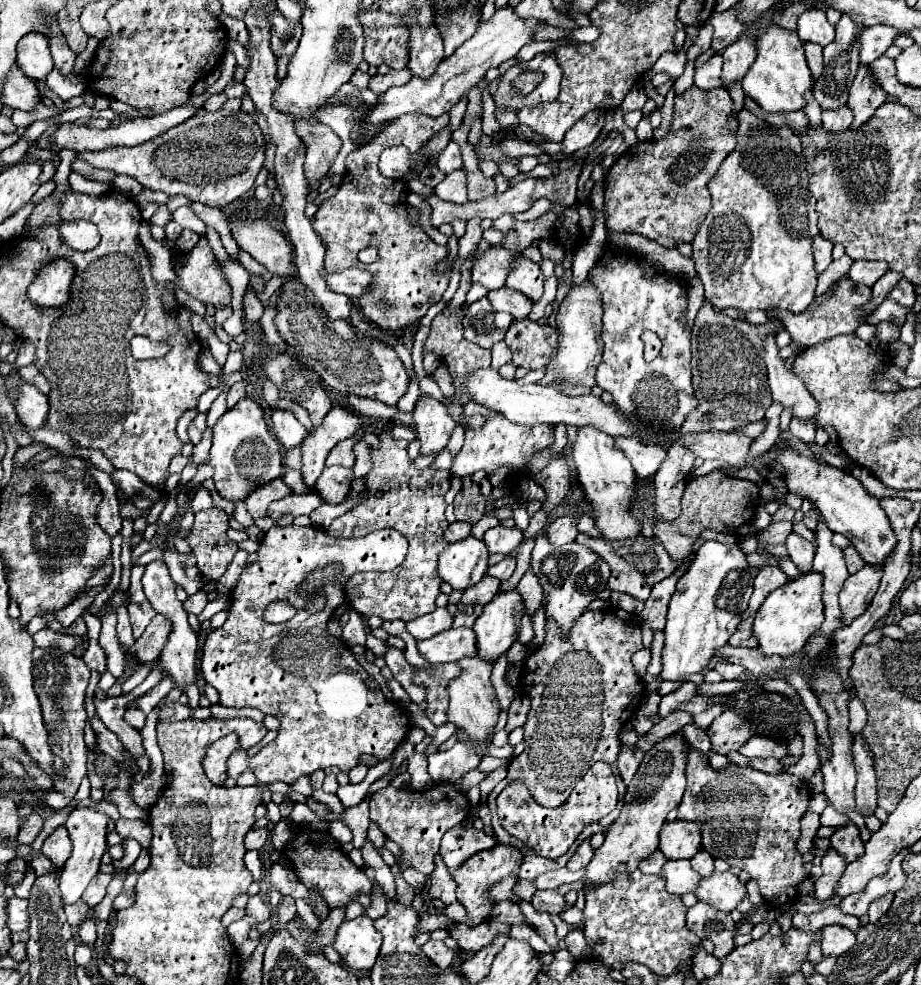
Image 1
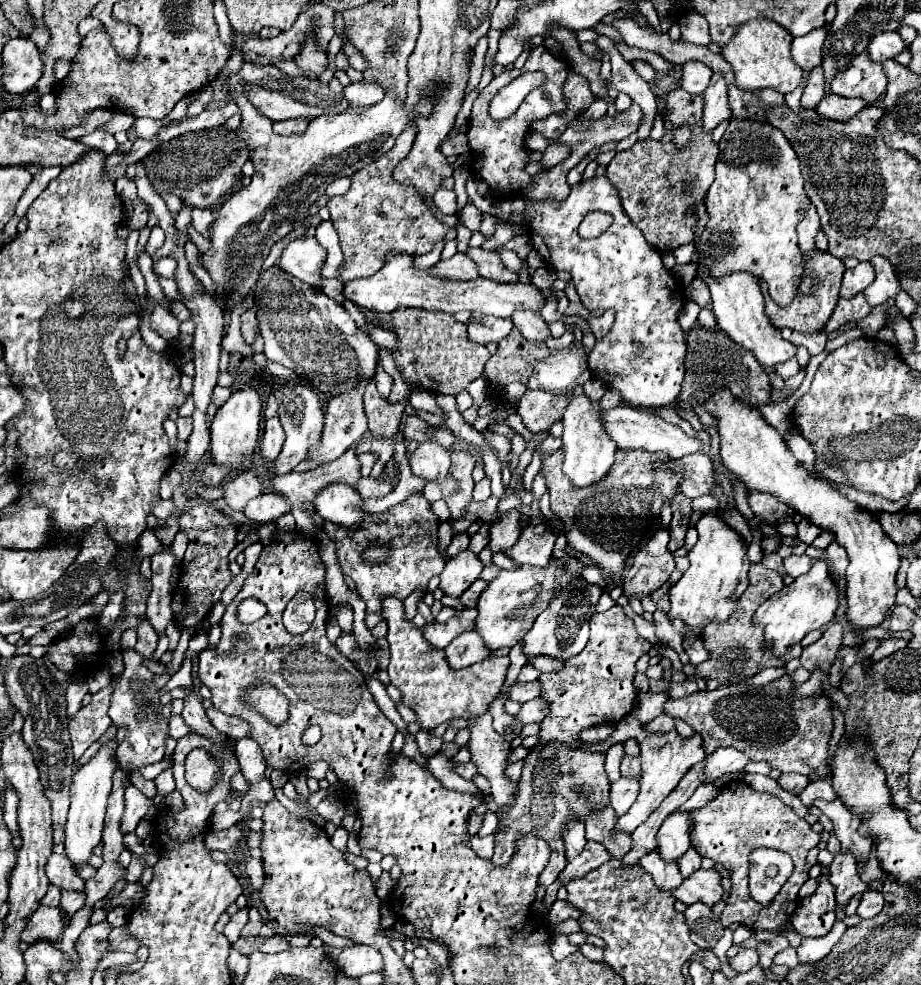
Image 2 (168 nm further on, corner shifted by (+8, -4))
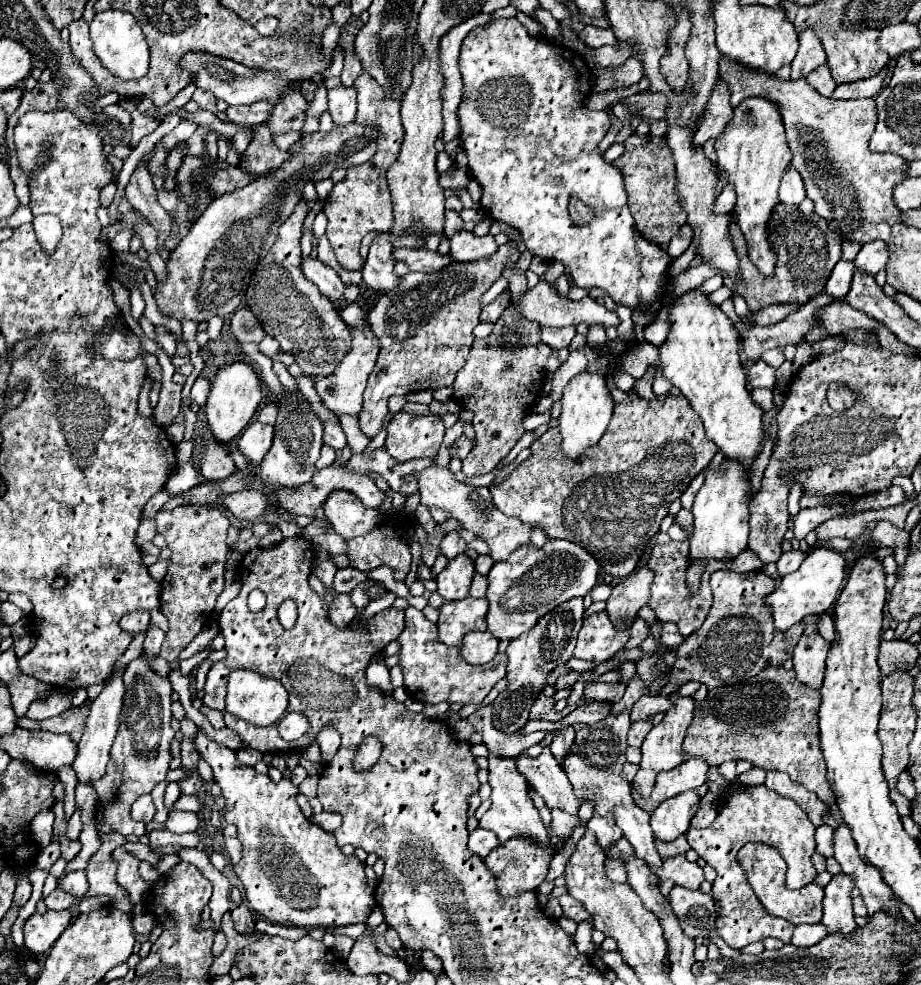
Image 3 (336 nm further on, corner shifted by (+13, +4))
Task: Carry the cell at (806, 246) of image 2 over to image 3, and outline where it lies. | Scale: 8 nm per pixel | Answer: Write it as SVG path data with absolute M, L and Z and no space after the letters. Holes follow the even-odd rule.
M789 168L781 180L779 200L789 206L799 206L805 198L807 196L805 196L805 188L803 188L803 180L801 180L799 172L795 168Z

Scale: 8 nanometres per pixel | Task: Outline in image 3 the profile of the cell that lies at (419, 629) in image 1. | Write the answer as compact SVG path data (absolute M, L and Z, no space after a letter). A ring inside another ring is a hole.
M471 596L455 602L445 602L437 620L439 636L443 644L461 646L461 638L471 630L485 630L487 600L475 600Z

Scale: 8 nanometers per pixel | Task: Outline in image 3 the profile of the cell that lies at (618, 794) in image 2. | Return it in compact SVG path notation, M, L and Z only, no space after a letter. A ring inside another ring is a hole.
M597 812L593 814L593 818L589 820L587 828L595 834L597 842L603 846L603 848L609 848L615 840L619 840L623 834L621 834L621 828L617 828L615 820L613 820L613 814L609 816L597 816Z

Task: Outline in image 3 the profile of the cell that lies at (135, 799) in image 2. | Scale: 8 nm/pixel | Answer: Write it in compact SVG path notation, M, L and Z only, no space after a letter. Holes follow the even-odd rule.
M109 832L109 836L101 836L101 848L93 854L89 866L87 866L87 878L89 878L89 892L79 898L79 902L89 900L93 896L101 896L107 894L111 896L113 904L119 910L131 912L131 900L125 888L121 888L115 882L115 864L111 860L111 852L117 846L123 846L127 840L123 836L117 836L113 832Z

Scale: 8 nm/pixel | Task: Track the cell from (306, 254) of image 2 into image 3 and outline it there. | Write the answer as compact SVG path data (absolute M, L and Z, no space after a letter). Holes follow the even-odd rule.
M305 256L301 262L301 272L305 274L307 280L311 280L321 294L329 296L329 300L339 300L339 298L347 298L349 302L355 302L359 288L357 286L343 286L341 278L337 276L337 272L329 266L325 266L319 258L315 256Z

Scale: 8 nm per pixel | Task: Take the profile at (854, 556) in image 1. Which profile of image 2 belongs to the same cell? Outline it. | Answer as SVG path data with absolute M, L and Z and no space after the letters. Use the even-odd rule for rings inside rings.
M836 540L826 548L826 560L830 564L830 570L836 578L842 578L844 572L846 572L846 566L848 566L848 554L844 550L844 546L840 546Z

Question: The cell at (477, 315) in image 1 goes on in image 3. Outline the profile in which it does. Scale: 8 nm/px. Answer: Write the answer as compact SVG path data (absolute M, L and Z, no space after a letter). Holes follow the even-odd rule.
M505 294L497 296L491 304L487 304L487 306L481 310L481 322L491 322L491 324L495 324L497 318L503 314L503 310L505 310L507 306L509 306L507 296L505 296Z

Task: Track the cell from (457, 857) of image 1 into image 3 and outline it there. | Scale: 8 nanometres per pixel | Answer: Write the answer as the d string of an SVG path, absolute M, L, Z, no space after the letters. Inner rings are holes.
M477 828L475 832L469 834L469 850L481 858L485 858L497 844L499 844L497 836L493 836L493 832L489 832L489 830Z

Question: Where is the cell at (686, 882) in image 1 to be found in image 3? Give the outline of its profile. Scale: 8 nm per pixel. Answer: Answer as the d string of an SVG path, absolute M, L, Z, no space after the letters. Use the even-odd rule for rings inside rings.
M629 710L621 712L619 716L607 716L601 722L595 722L583 730L577 732L573 752L565 758L563 768L569 776L569 782L575 788L575 796L583 800L595 800L595 812L605 816L609 810L613 810L617 826L623 830L623 836L633 844L637 858L645 860L649 868L661 868L663 858L657 852L655 836L649 826L649 814L637 804L633 804L631 798L631 784L623 780L623 764L625 764L625 748L627 748L627 730L629 730Z

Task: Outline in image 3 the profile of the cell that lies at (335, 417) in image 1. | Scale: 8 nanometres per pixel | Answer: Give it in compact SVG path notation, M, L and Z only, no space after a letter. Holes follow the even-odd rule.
M353 330L353 342L351 342L351 352L345 356L345 360L341 360L339 368L327 376L327 378L317 378L315 380L315 388L321 396L323 406L333 412L337 418L341 416L359 416L361 408L363 408L363 390L367 386L367 376L371 374L375 360L377 360L377 352L379 352L379 344L377 338L373 336L371 330Z

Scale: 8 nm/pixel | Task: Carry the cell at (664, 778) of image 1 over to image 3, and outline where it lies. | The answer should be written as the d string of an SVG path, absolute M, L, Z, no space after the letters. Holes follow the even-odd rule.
M677 692L671 694L671 700L675 702L675 706L665 712L665 718L649 732L649 736L645 738L645 742L641 746L643 758L641 758L641 764L639 764L639 772L637 772L635 780L633 780L633 790L639 796L649 796L653 792L653 782L655 782L655 778L657 778L659 772L675 768L677 764L681 764L685 760L683 738L685 738L685 730L687 730L691 718L693 718L695 702L693 702L693 698L683 698Z

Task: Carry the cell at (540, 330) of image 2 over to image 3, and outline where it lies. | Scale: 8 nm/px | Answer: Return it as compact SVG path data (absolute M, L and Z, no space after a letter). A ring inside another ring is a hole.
M541 328L541 340L551 348L569 346L573 336L575 336L575 328Z

